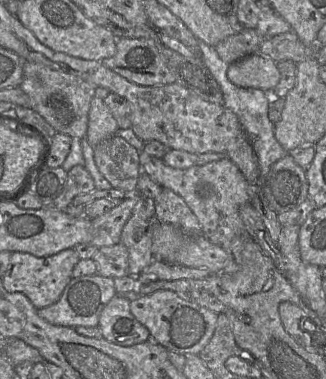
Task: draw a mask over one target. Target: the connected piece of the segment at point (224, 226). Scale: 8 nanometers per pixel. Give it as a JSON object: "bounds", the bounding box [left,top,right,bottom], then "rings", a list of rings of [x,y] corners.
{"bounds":[140,154,251,246],"rings":[[[140,154],[142,172],[147,174],[154,182],[162,188],[169,188],[181,196],[188,207],[197,217],[204,235],[210,242],[218,246],[229,244],[236,236],[245,235],[245,226],[240,217],[240,208],[251,203],[251,184],[239,170],[237,165],[228,157],[221,160],[206,163],[204,165],[193,165],[187,169],[177,169],[167,165],[163,159]]]}

